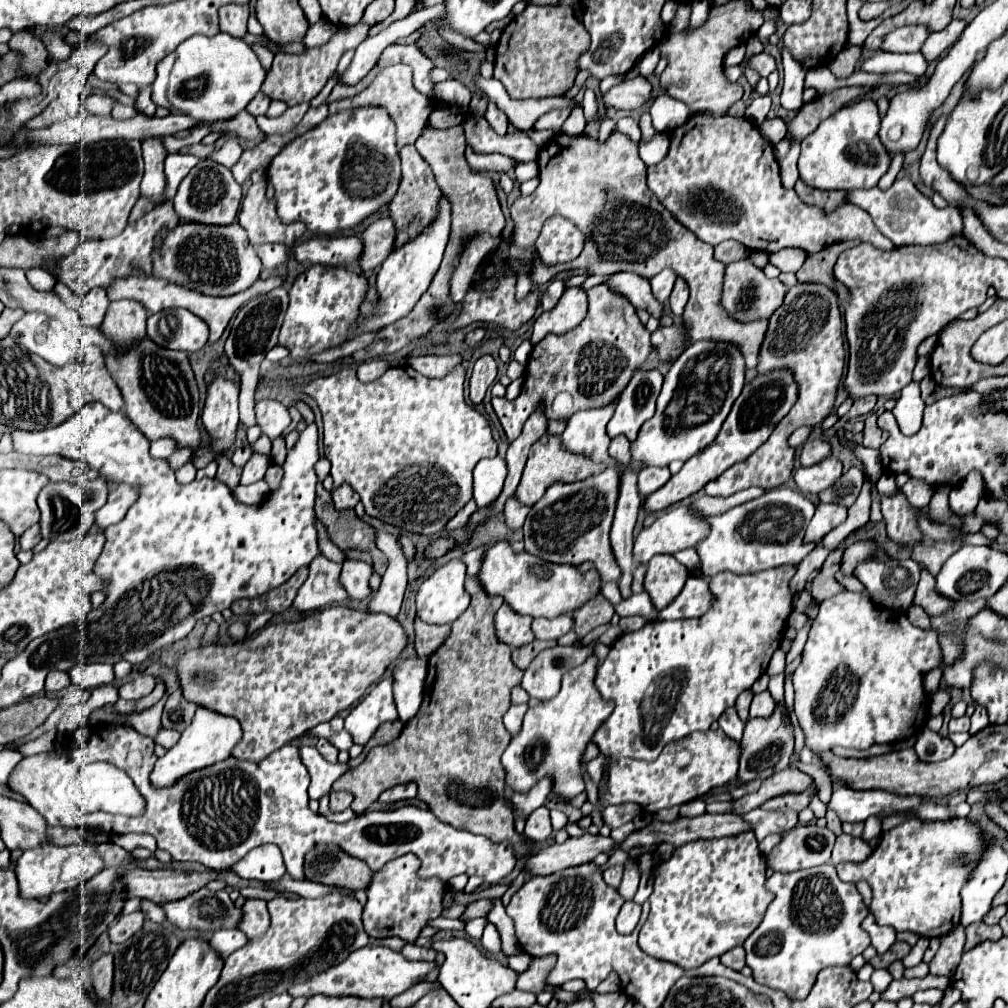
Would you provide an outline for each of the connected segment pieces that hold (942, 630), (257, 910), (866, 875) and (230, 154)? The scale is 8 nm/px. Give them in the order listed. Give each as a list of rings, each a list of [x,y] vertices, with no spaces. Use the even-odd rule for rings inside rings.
[[[957,602],[949,614],[931,618],[945,662],[951,664],[961,656],[961,634],[969,622],[969,616],[979,612],[979,606],[985,606],[985,602]]]
[[[251,898],[243,904],[243,922],[239,924],[239,930],[247,934],[249,940],[261,938],[271,926],[271,918],[267,912],[267,902],[259,898]]]
[[[913,818],[883,832],[867,860],[837,864],[837,874],[847,882],[865,880],[873,888],[873,904],[869,910],[881,926],[935,938],[959,926],[959,892],[971,878],[979,858],[983,858],[985,848],[987,836],[981,824],[971,818],[951,818],[943,822]]]
[[[229,138],[229,140],[227,140],[227,142],[225,142],[217,152],[215,152],[213,158],[215,158],[219,164],[223,164],[223,166],[233,168],[233,162],[239,160],[241,154],[243,154],[243,148],[239,146],[237,138]]]

